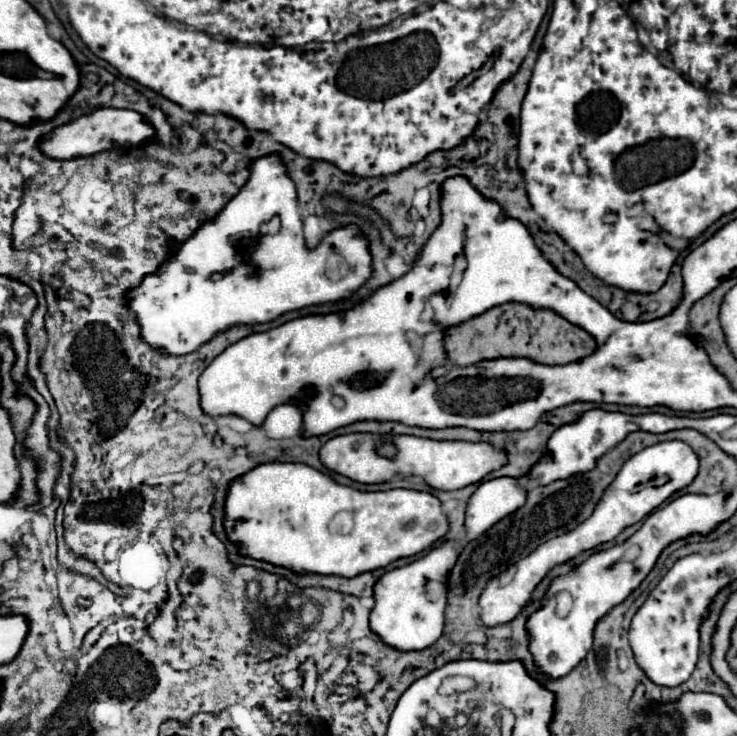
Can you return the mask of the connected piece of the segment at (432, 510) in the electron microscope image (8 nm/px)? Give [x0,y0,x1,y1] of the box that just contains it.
[226,463,448,577]

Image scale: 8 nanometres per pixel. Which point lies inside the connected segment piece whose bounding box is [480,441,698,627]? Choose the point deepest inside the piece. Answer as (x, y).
(623, 504)

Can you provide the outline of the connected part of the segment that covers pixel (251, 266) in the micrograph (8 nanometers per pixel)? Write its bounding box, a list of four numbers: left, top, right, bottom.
[128,155,372,355]

